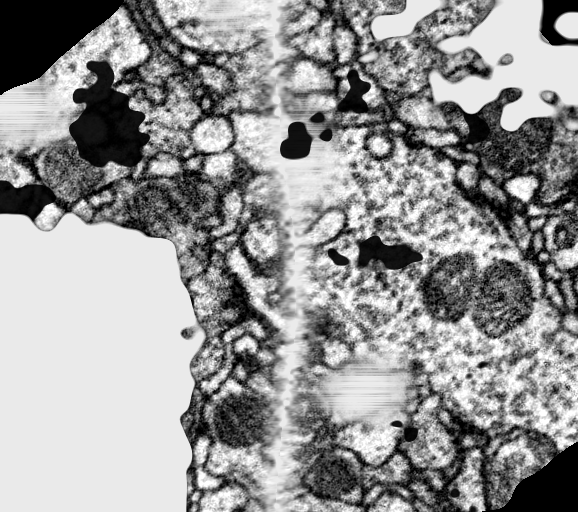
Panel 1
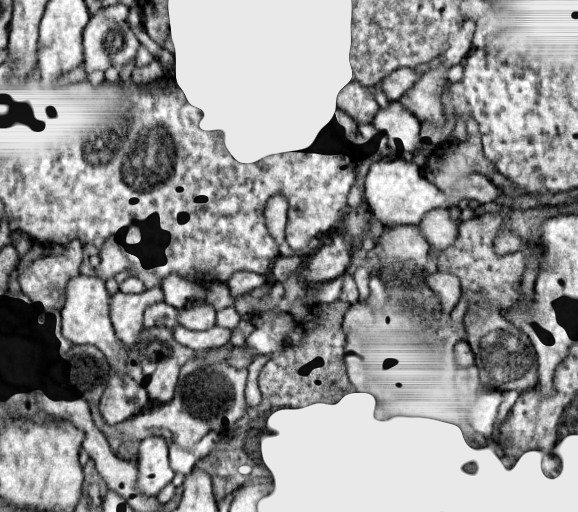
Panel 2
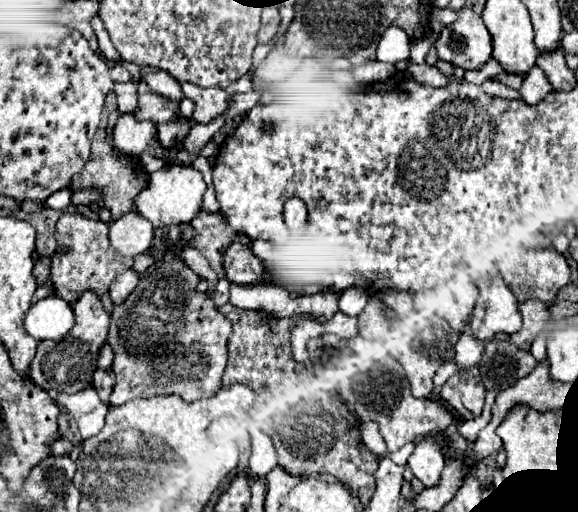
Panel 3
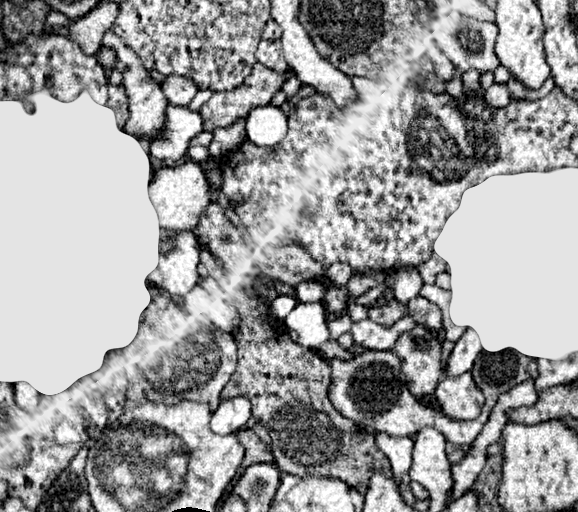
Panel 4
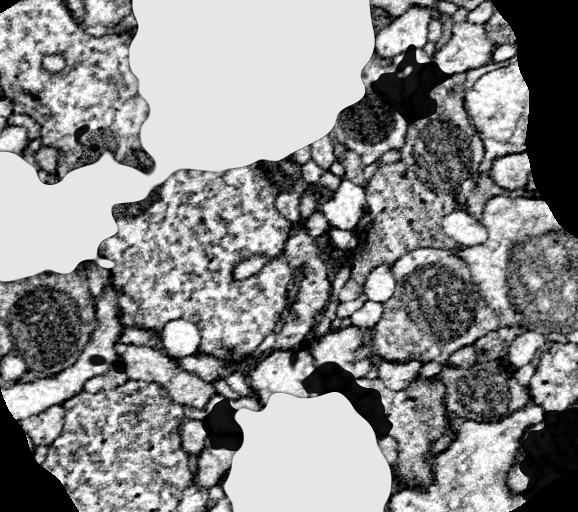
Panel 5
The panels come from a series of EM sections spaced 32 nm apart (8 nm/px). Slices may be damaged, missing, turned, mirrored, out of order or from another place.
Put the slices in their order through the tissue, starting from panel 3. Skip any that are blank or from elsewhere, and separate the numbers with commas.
3, 1, 2, 5, 4

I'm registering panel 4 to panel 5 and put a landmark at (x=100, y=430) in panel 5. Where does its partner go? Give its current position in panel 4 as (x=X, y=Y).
(x=227, y=11)

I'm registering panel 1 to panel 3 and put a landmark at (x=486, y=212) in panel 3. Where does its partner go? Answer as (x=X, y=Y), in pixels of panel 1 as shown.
(x=459, y=365)

